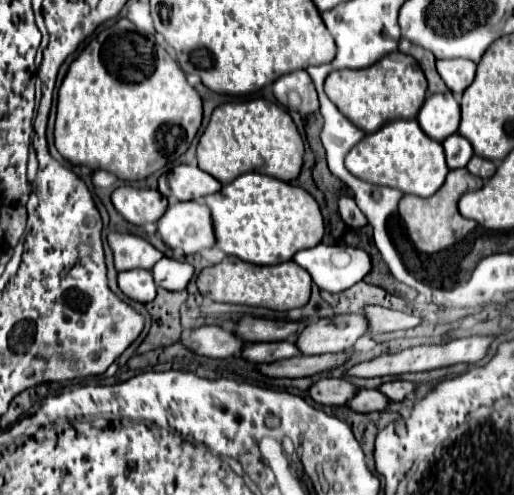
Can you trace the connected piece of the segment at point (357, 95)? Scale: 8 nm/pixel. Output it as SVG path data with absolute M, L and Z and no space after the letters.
M393 51L365 69L331 71L325 79L325 93L353 125L365 133L375 133L391 119L415 119L427 97L427 81L411 55Z

